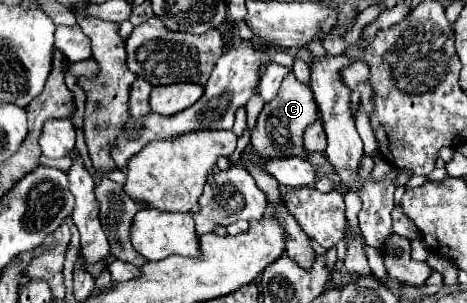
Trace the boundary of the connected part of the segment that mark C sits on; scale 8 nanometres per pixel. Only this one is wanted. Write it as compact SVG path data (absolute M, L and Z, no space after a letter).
M290 73L278 91L278 95L268 101L258 115L256 127L252 129L252 147L260 157L264 159L280 159L280 157L300 157L308 159L308 151L304 149L302 135L308 125L312 125L318 119L318 105L314 101L314 95L308 85L300 83L294 73Z

